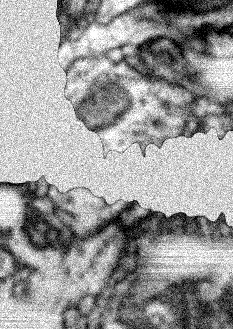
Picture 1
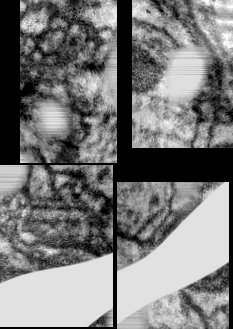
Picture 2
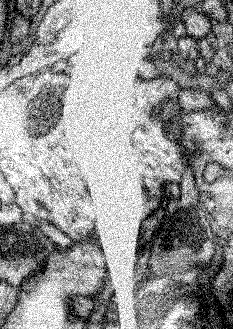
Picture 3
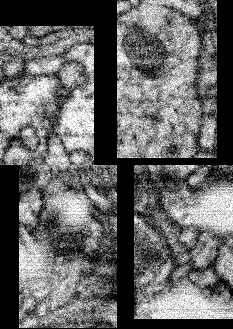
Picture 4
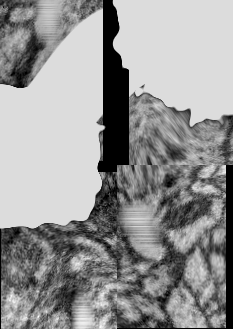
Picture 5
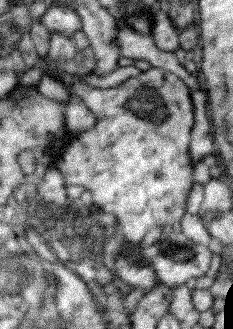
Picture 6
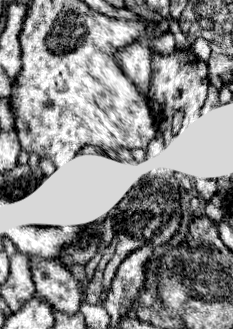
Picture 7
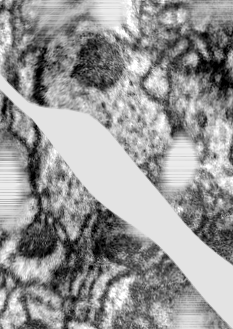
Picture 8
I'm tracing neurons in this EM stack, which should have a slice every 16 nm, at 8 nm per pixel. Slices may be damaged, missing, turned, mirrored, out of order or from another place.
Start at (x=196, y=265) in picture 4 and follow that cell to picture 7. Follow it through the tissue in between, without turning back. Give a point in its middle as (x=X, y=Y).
(x=51, y=279)

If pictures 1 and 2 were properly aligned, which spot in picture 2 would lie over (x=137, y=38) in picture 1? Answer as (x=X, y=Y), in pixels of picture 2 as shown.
(x=98, y=23)

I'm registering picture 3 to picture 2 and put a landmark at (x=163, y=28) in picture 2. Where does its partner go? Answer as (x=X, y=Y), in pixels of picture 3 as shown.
(x=16, y=76)

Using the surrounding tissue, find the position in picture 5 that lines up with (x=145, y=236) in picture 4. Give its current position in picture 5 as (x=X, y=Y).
(x=104, y=257)

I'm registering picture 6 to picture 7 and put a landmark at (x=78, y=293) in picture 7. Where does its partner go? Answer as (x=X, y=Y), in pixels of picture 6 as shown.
(x=136, y=313)

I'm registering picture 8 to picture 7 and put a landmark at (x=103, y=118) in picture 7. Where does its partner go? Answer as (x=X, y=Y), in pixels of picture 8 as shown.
(x=138, y=139)

